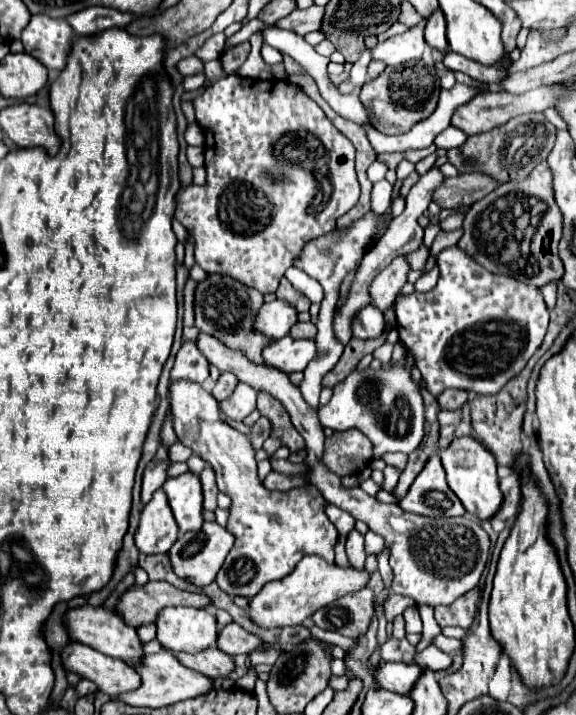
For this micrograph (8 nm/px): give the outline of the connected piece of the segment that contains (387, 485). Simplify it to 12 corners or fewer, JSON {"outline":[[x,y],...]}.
{"outline":[[387,466],[383,488],[387,492],[393,490],[401,470],[395,466]]}

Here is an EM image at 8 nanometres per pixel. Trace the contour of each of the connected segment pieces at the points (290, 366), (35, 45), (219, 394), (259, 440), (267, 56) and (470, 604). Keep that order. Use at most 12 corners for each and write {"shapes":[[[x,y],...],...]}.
{"shapes":[[[291,336],[261,350],[267,366],[303,372],[315,358],[315,342]],[[35,14],[25,52],[63,70],[73,30],[63,18]],[[221,372],[211,394],[217,402],[233,394],[237,382],[235,374]],[[267,418],[253,424],[249,436],[253,450],[259,450],[269,436]],[[263,44],[261,56],[269,66],[283,64],[279,50]],[[479,592],[434,608],[437,624],[469,628]]]}

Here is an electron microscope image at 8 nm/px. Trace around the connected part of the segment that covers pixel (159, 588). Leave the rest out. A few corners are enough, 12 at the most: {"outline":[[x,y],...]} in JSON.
{"outline":[[169,582],[133,584],[115,612],[129,626],[153,624],[165,606],[205,608],[209,598]]}

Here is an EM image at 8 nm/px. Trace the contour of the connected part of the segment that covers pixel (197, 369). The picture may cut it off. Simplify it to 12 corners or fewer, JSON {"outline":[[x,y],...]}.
{"outline":[[185,340],[171,370],[179,378],[203,384],[209,362],[197,342]]}

